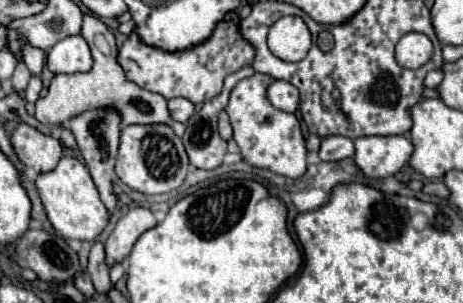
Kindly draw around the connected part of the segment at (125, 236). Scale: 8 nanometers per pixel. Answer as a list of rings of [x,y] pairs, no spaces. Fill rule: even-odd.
[[[132,207],[128,209],[126,215],[122,215],[114,227],[114,231],[110,233],[110,237],[104,243],[104,251],[106,251],[106,265],[112,267],[114,263],[120,263],[122,259],[126,259],[134,247],[134,243],[138,241],[138,237],[152,229],[156,225],[154,213],[146,207]]]

